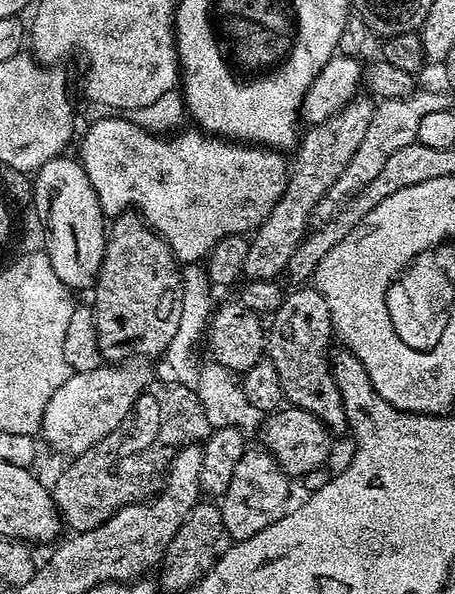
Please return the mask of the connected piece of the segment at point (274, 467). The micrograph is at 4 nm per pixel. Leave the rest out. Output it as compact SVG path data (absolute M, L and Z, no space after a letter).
M248 448L244 451L236 464L236 472L232 472L228 492L220 495L222 529L229 537L231 534L234 542L243 542L248 540L248 536L256 536L256 532L264 532L264 528L276 524L276 520L284 517L291 505L291 479L265 448L257 449Z

